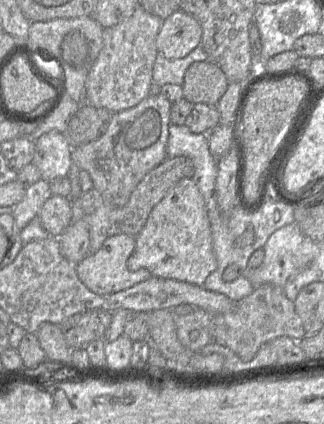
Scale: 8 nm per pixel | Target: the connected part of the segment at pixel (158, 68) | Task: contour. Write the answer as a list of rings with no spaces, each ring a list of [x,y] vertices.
[[[201,45],[178,59],[168,59],[158,52],[153,67],[152,83],[160,87],[166,84],[183,85],[187,69],[193,63],[205,60],[208,60],[208,54]]]

